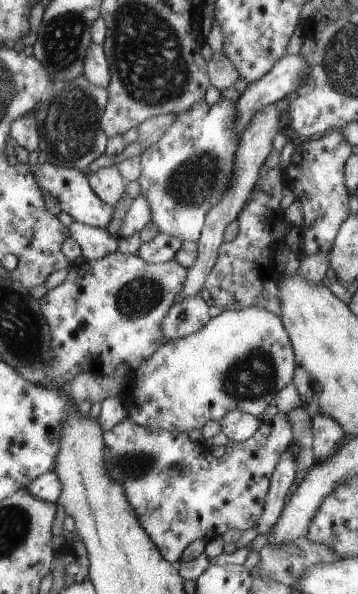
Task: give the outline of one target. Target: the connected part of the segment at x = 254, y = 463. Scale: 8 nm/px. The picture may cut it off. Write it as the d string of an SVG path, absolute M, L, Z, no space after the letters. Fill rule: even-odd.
M278 411L271 420L261 420L258 430L249 438L241 442L227 441L218 457L214 457L203 442L191 442L186 433L151 431L127 416L106 430L103 440L106 472L122 486L143 530L156 544L162 557L172 563L181 559L182 552L195 539L221 537L226 530L243 532L257 524L263 512L270 476L281 453L292 442L292 430L286 414Z

